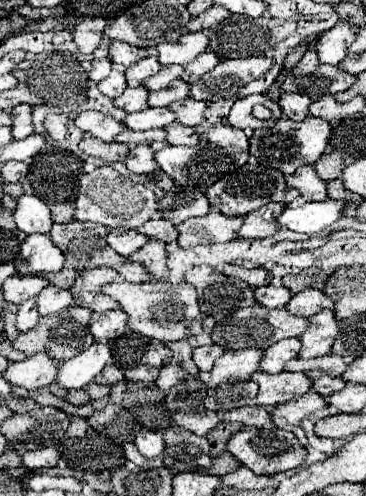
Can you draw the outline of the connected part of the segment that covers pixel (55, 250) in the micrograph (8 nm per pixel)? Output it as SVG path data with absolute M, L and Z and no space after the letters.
M29 235L23 243L21 243L21 265L19 265L19 273L23 275L37 275L37 273L53 273L53 271L61 271L65 265L65 257L59 251L59 247L55 247L55 243L51 243L49 235Z

